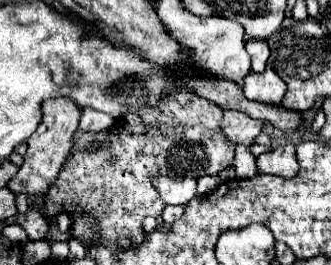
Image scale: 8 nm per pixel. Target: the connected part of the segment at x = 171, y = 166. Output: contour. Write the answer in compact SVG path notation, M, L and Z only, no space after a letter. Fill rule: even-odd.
M174 87L170 93L166 93L166 89L164 89L164 93L160 95L158 107L142 107L142 109L132 109L132 111L128 111L122 119L116 121L114 131L118 131L118 133L114 133L114 135L108 135L108 133L90 133L90 131L78 129L78 131L74 133L74 145L72 145L72 151L70 151L70 155L68 155L68 159L66 159L66 163L64 163L64 167L62 167L58 179L56 179L56 183L52 183L52 187L48 189L46 203L44 203L46 215L52 217L52 215L58 215L58 213L62 213L62 211L68 211L68 213L74 217L74 223L72 223L72 227L70 227L70 233L72 233L72 237L76 237L76 239L82 241L84 245L102 245L102 247L120 249L120 247L116 245L116 241L118 241L120 237L130 237L130 239L134 241L134 243L132 243L132 249L136 249L136 247L144 241L144 235L146 235L144 229L142 229L144 217L148 217L148 215L160 217L160 215L162 215L162 209L164 209L164 201L158 197L156 189L154 189L152 183L150 183L152 177L158 177L158 175L176 175L176 177L194 177L194 179L198 179L198 177L204 177L204 175L218 175L222 169L226 169L226 167L232 165L236 145L222 133L220 123L222 123L222 109L220 109L218 105L214 105L214 103L210 103L210 101L206 101L206 99L200 99L200 97L196 97L196 95L192 95L192 93L184 91L184 89ZM92 141L110 143L110 147L100 149L100 151L96 151L96 153L88 153L86 147L88 147L88 143L92 143Z

